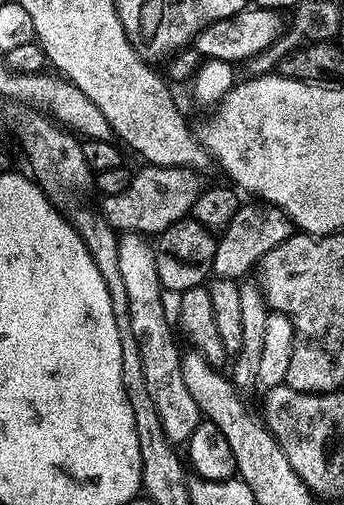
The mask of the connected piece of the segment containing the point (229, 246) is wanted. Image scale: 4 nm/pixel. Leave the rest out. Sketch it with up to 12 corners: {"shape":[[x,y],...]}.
{"shape":[[246,201],[217,236],[213,274],[241,280],[295,234],[281,207]]}

